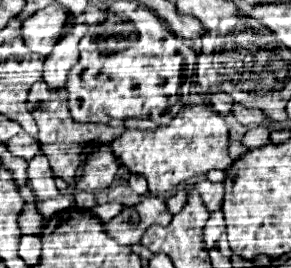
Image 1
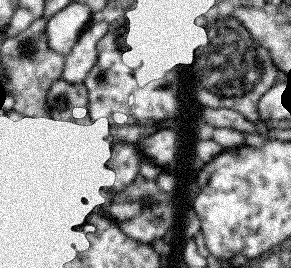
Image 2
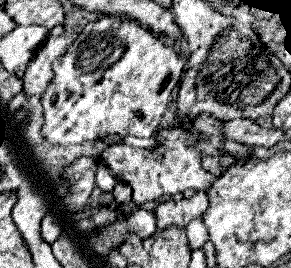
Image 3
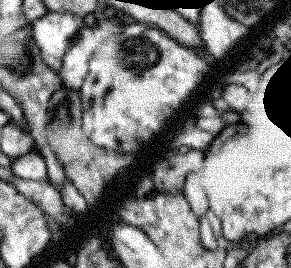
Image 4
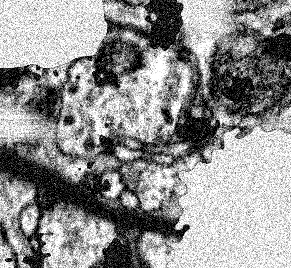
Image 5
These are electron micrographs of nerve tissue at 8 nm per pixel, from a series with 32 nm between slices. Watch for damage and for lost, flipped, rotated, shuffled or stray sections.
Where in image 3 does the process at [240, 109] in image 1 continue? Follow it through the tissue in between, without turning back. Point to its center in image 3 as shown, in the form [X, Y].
[243, 130]

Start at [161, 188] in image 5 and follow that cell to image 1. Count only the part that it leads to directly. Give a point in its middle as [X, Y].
[197, 140]

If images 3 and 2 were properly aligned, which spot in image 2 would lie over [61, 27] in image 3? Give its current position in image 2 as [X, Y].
[103, 9]

